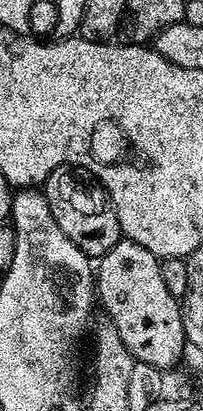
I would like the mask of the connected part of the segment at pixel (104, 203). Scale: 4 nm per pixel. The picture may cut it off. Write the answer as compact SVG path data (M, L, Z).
M70 165L53 169L45 184L45 194L53 221L61 225L65 237L69 237L69 241L78 245L87 256L101 257L119 243L121 232L117 213L107 196L107 190L91 172Z

